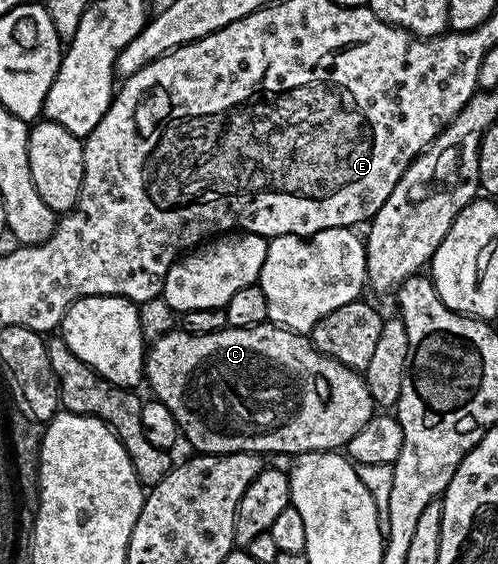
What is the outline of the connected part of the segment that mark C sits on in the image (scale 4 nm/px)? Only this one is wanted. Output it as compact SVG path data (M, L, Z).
M265 323L254 327L231 327L213 333L185 333L173 331L162 335L157 341L151 342L146 349L144 363L146 385L152 388L151 396L160 401L166 407L170 407L170 415L174 415L177 425L180 427L183 440L188 440L193 445L197 454L202 453L259 453L269 455L271 453L286 453L299 455L301 453L327 453L329 451L343 450L366 427L366 423L374 416L374 402L368 384L357 370L346 367L334 359L320 353L312 345L311 340L303 333L296 333L293 329L284 329L280 325Z

